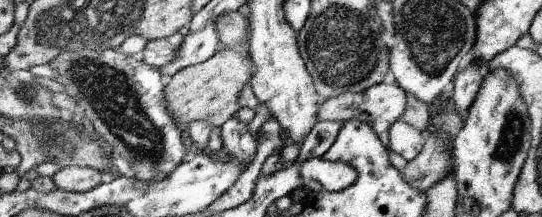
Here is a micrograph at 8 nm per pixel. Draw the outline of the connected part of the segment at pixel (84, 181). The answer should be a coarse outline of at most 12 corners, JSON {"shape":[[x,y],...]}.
{"shape":[[65,163],[51,178],[56,188],[85,192],[105,180],[98,170]]}

